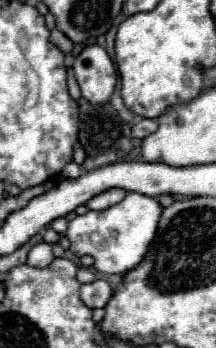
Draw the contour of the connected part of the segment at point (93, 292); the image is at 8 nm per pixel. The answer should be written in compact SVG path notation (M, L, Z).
M102 279L92 281L92 283L84 283L80 289L80 299L90 309L104 307L110 297L112 297L112 289L110 289L108 281L102 281Z

